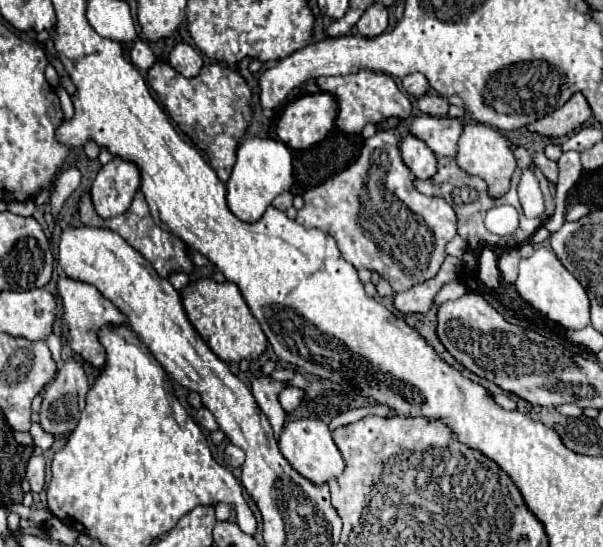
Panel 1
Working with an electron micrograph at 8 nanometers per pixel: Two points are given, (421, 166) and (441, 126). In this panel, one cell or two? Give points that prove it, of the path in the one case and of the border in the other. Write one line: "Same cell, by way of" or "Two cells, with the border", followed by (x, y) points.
Two cells, with the border (410, 134), (425, 141), (439, 159)

